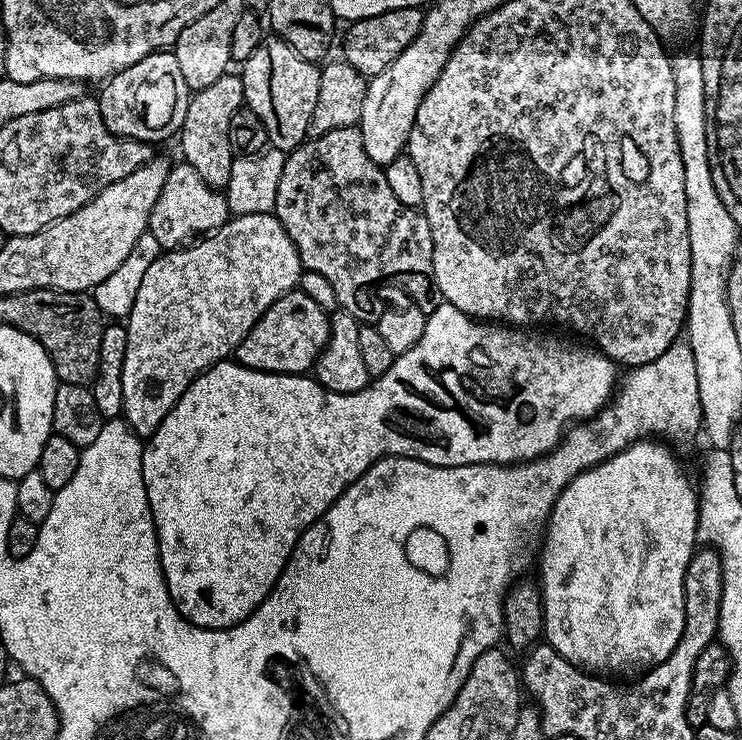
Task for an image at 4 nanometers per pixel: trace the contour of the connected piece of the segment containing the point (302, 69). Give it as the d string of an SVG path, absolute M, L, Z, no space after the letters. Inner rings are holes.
M272 34L260 41L259 46L242 62L244 72L239 73L244 87L244 102L254 110L266 126L268 143L285 154L304 143L312 124L314 106L318 103L320 68L313 61L302 58L288 43Z

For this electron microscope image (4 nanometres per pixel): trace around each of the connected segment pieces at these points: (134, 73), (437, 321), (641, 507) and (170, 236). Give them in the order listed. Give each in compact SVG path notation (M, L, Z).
M175 51L152 52L134 62L134 66L109 76L101 88L104 89L98 93L100 113L108 129L116 136L157 142L167 136L175 137L186 118L190 90L186 78L182 78Z
M441 302L437 304L434 311L427 313L428 321L426 322L426 330L422 330L422 338L418 338L418 342L414 342L414 346L410 350L406 350L401 356L397 356L396 360L390 366L390 370L386 370L386 374L375 377L365 388L357 392L331 392L328 388L323 388L320 381L308 374L297 374L295 376L284 376L280 372L259 372L253 368L247 368L235 362L221 362L213 364L211 368L201 372L196 377L196 381L189 386L182 394L182 398L178 398L178 402L170 410L170 414L166 414L166 418L162 418L162 422L158 426L158 430L154 430L154 434L147 437L144 444L144 452L142 454L142 482L146 486L146 494L150 502L150 510L152 511L152 521L156 527L156 541L160 547L160 569L164 572L164 581L168 587L170 598L174 602L174 606L191 624L198 625L199 628L232 628L236 624L241 624L256 607L270 595L273 588L276 587L278 578L282 574L282 570L286 566L286 562L290 558L292 548L298 542L298 538L304 531L308 529L318 518L322 518L322 514L328 512L328 508L334 501L345 492L350 485L360 477L372 464L377 464L379 460L384 459L385 456L409 456L415 460L421 460L427 464L433 464L439 468L449 468L450 466L466 466L467 464L518 464L523 465L529 460L536 459L537 456L547 456L561 441L566 429L573 422L583 422L592 419L597 412L601 411L609 401L613 399L613 395L618 387L618 365L616 361L609 356L604 355L599 348L584 344L571 344L568 340L559 340L556 336L527 336L527 331L517 330L512 326L497 326L492 322L481 322L473 317L467 316L462 310L458 310L452 304Z
M656 438L642 439L632 443L621 452L602 461L601 464L587 468L582 474L564 487L557 500L551 501L546 517L548 533L544 536L544 549L540 552L540 581L538 587L544 606L543 639L562 658L566 658L576 668L583 668L589 674L601 678L632 678L643 674L649 668L656 668L678 646L684 633L684 579L692 561L693 552L698 548L699 506L697 485L691 484L686 477L680 476L680 464L667 443Z
M176 162L173 163L170 174L166 178L166 184L162 186L162 192L158 194L158 200L154 202L148 231L156 237L161 249L175 250L193 238L200 238L205 234L215 232L216 229L227 224L229 219L230 213L225 193L206 186L206 182L198 178L194 166Z

